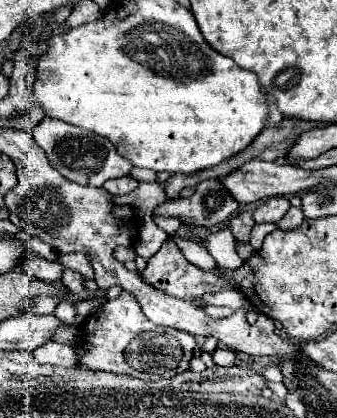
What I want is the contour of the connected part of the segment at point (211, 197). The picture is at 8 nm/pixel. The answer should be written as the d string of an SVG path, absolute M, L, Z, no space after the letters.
M203 181L195 187L195 193L187 199L171 199L155 207L153 215L157 217L177 217L183 223L191 223L195 227L215 227L227 221L239 203L231 199L227 189L215 181Z

